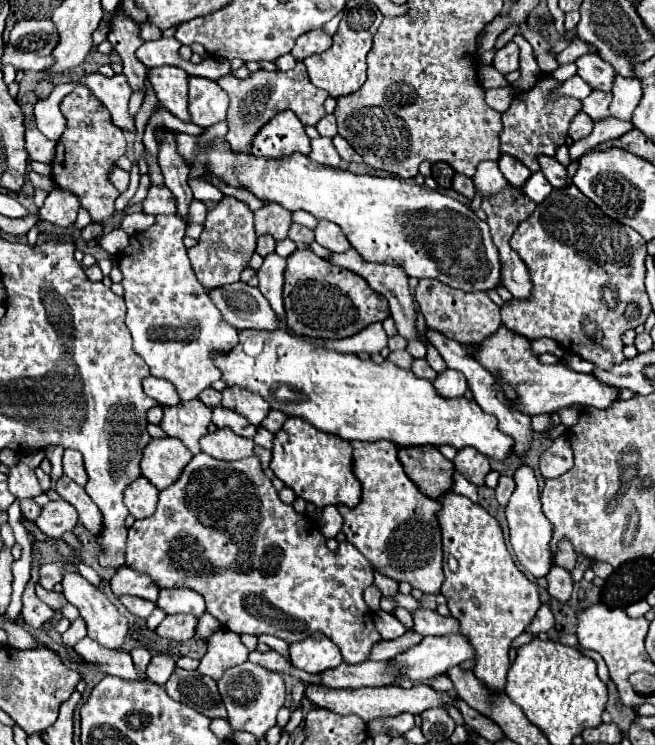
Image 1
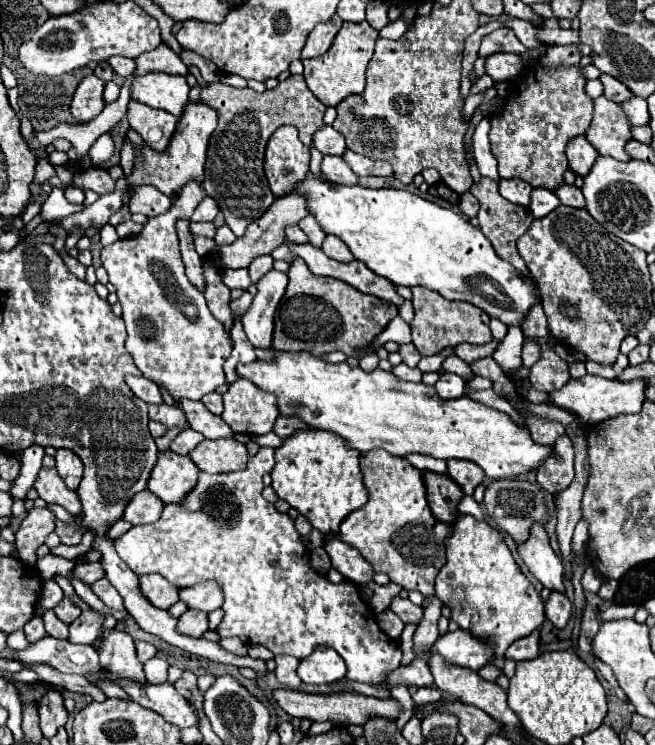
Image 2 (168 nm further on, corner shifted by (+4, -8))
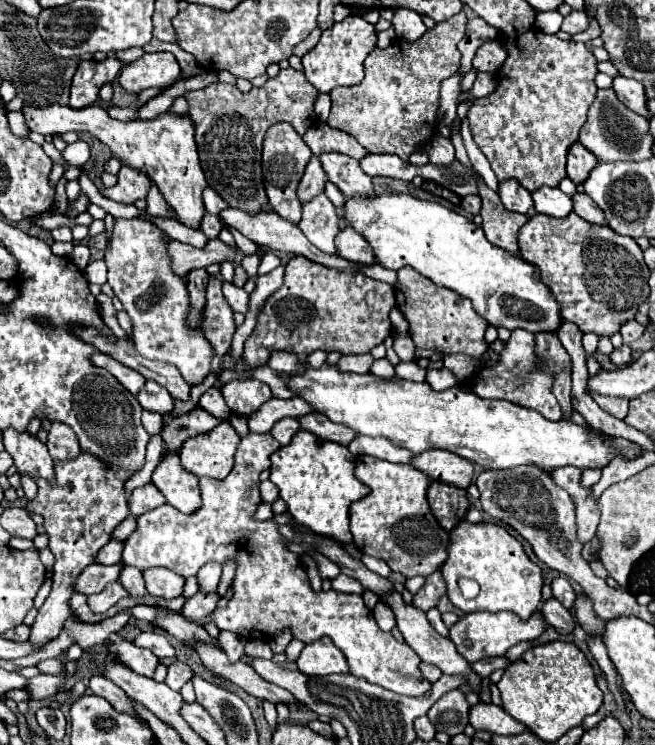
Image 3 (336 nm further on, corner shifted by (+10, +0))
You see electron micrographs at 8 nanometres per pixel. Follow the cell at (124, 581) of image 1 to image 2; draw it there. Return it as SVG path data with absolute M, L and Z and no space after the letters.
M145 574L141 576L141 590L157 608L171 608L175 602L179 602L179 588L171 582L167 582L159 574Z

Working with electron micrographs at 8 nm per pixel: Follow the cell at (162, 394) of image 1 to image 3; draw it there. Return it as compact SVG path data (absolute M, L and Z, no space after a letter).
M97 354L97 356L93 356L93 364L109 370L131 394L137 394L137 392L145 386L145 382L147 382L147 378L141 376L137 370L133 370L133 368L121 364L121 362L117 362L115 358L111 358L111 356L107 356L107 354Z

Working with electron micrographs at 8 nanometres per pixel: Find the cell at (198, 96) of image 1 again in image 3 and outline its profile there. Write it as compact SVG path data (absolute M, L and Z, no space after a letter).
M51 104L47 108L23 106L23 114L29 130L39 132L43 136L79 132L79 130L93 134L99 142L111 148L113 156L119 158L123 166L129 166L149 176L151 182L161 190L163 198L175 210L177 218L185 226L199 228L199 222L205 214L205 208L201 208L201 192L207 188L207 180L197 156L195 126L187 114L181 116L181 114L167 112L153 122L141 122L141 120L119 122L119 120L113 120L107 114L107 110L103 110L97 104L81 110L75 110L71 106L61 106L61 104Z

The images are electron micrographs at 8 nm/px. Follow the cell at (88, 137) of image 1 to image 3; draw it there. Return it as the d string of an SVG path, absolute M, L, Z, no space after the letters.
M109 56L103 62L81 62L71 84L71 102L73 108L85 108L95 104L99 88L105 82L113 82L121 70L121 62L115 56Z

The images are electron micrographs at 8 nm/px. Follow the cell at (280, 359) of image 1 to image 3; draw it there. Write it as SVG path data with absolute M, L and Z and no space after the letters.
M307 360L301 362L303 366L301 374L287 374L281 372L283 382L289 386L289 390L309 402L315 412L325 414L331 422L343 424L357 434L367 434L367 436L383 436L391 440L395 446L403 446L407 450L415 450L415 454L421 454L425 450L441 448L449 450L453 454L459 454L485 470L505 470L521 464L531 464L541 470L553 470L559 466L575 466L579 470L585 468L603 468L611 456L613 450L609 448L607 442L601 440L601 434L577 426L573 422L549 422L541 414L515 406L513 402L507 400L485 400L479 398L473 392L461 390L459 386L449 388L445 392L433 390L427 382L411 382L411 380L401 380L401 378L379 378L371 372L367 374L355 374L355 372L341 372L337 364L323 362L321 368L313 368Z

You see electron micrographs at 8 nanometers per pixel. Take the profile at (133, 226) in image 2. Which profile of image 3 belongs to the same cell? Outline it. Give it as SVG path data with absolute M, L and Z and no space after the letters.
M153 184L153 192L149 192L147 196L147 208L145 208L145 214L147 216L161 216L161 218L171 218L171 220L177 220L175 216L175 210L165 202L165 198L161 196L161 192L157 190L157 186Z

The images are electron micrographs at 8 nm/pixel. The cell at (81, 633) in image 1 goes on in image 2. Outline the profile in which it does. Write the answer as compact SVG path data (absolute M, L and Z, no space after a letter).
M85 610L81 616L69 624L69 640L75 644L93 644L93 640L101 634L105 616L97 610Z

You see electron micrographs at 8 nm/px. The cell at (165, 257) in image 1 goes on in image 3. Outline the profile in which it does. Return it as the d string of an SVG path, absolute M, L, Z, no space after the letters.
M135 218L135 220L115 220L113 236L107 242L107 246L105 246L105 264L109 268L107 282L111 284L115 296L121 300L125 312L131 318L133 330L131 330L129 338L133 340L137 352L143 358L161 360L161 362L177 366L181 376L183 376L183 380L189 386L197 386L209 376L215 352L213 352L213 346L209 344L209 340L203 334L205 314L203 312L199 314L199 326L195 326L195 328L189 326L187 316L191 314L193 306L189 302L189 292L187 292L187 286L185 286L183 278L177 276L173 272L173 268L171 268L171 258L169 258L169 250L167 250L169 240L171 238L159 226L155 226L149 220L139 220L139 218Z

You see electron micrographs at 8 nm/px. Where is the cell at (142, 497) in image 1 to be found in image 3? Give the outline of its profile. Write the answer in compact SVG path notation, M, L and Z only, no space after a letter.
M153 484L135 488L129 496L129 510L133 516L141 516L141 514L145 514L161 504L165 504L165 498Z

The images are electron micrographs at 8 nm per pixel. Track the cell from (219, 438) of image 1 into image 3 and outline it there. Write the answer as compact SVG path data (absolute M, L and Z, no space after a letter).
M229 422L215 426L205 434L187 438L179 450L181 466L195 476L225 478L233 468L233 456L239 436Z

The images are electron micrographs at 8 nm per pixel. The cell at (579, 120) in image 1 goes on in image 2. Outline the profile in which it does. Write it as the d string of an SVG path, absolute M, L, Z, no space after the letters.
M577 136L569 142L567 146L567 158L569 158L569 168L571 172L575 172L577 176L587 176L587 170L591 170L591 166L597 160L597 152L595 148L587 142L585 136Z

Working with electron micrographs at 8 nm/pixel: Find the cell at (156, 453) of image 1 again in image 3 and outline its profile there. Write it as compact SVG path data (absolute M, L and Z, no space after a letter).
M165 452L153 472L153 484L167 498L167 504L185 514L191 514L201 504L197 482L199 478L181 466L177 452Z

